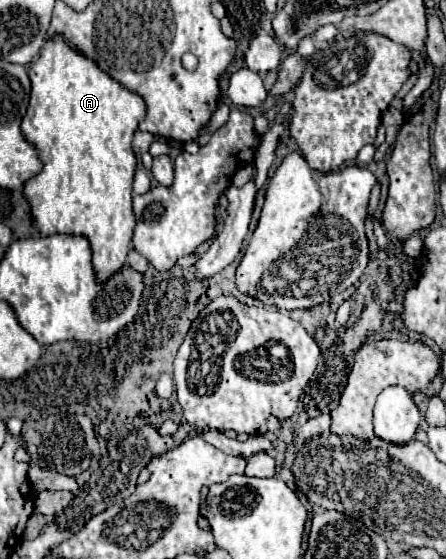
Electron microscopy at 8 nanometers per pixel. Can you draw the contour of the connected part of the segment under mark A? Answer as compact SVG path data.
M61 34L45 40L37 60L29 64L31 98L27 114L21 122L21 132L39 150L43 170L25 182L25 198L31 204L31 214L41 236L49 234L83 234L91 242L93 266L97 280L105 282L127 260L133 238L135 214L131 208L131 186L135 172L135 154L131 140L137 124L145 118L147 106L143 98L125 86L119 86L107 72L99 70L91 58L79 54Z

